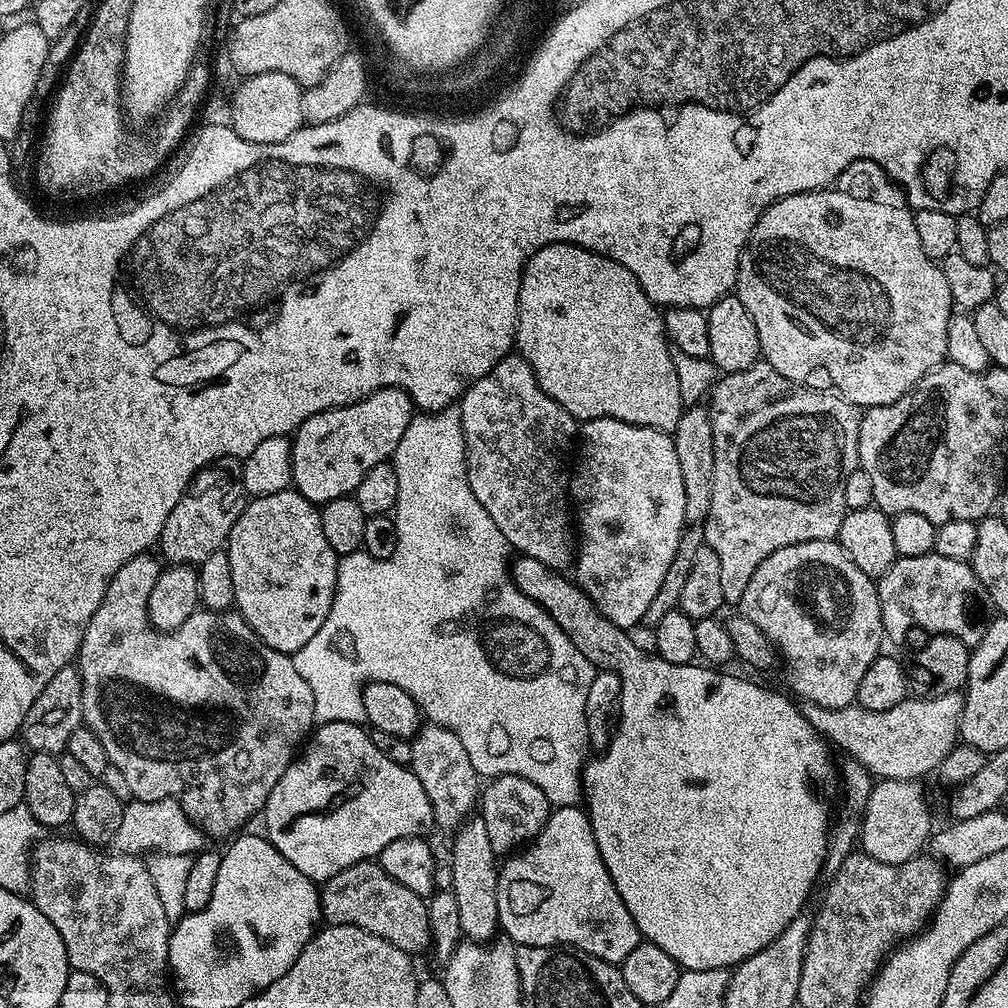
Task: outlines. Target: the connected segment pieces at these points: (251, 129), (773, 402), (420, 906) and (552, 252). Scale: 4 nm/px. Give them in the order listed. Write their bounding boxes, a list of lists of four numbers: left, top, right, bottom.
[[230,72,305,144],[702,362,862,605],[319,860,432,954],[515,244,686,434]]

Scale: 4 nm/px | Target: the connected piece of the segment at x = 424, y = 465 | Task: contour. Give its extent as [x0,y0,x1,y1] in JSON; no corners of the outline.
[298,406,597,808]

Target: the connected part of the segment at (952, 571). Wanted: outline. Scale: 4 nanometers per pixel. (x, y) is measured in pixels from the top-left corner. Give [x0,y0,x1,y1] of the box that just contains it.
[876,551,982,646]

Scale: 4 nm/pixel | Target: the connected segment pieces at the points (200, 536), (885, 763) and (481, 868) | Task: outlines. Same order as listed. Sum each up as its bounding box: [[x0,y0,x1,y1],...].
[[158,456,246,566],[802,691,964,781],[450,814,502,942]]

